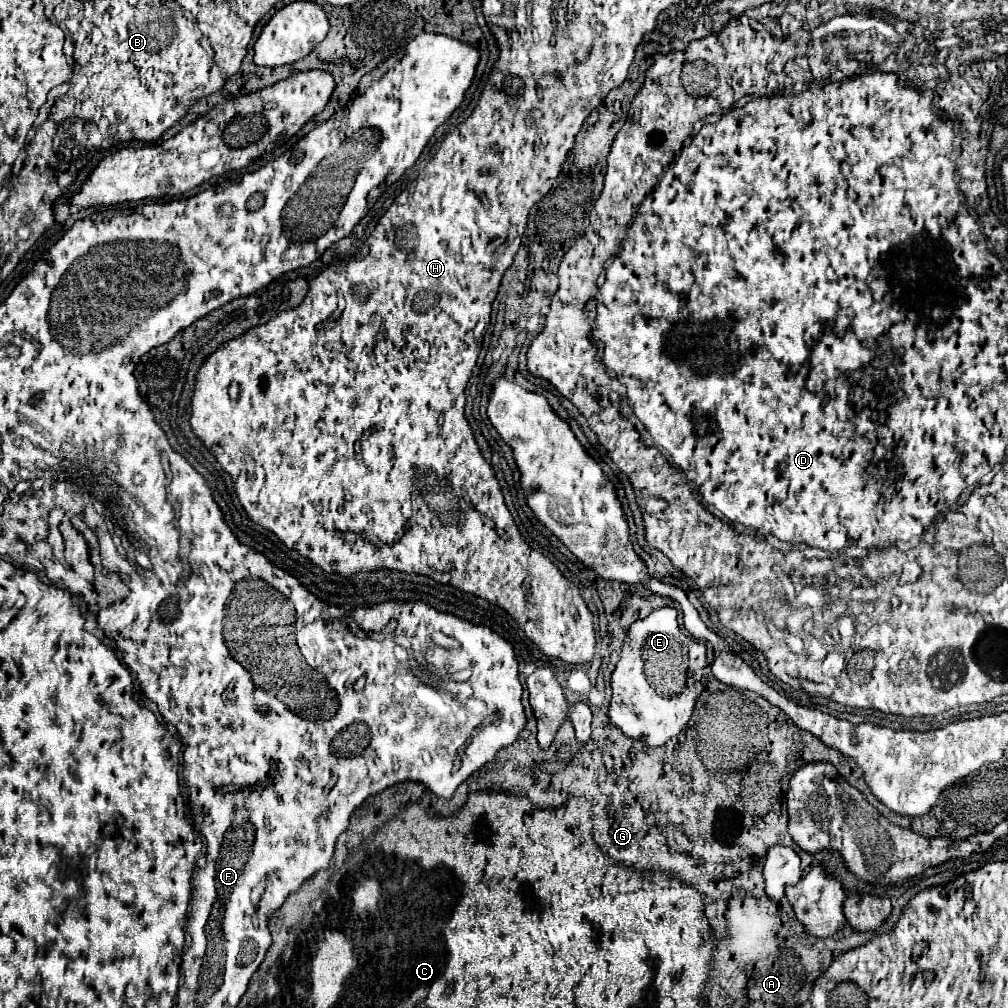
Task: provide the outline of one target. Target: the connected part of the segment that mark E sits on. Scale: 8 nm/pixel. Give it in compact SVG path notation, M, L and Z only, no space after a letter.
M661 608L651 612L647 618L637 620L631 624L619 662L611 674L611 704L609 704L609 720L627 736L633 740L641 740L647 746L663 746L669 738L677 736L683 726L689 722L695 700L703 690L701 676L705 668L705 644L685 636L677 624L677 610L675 608Z

